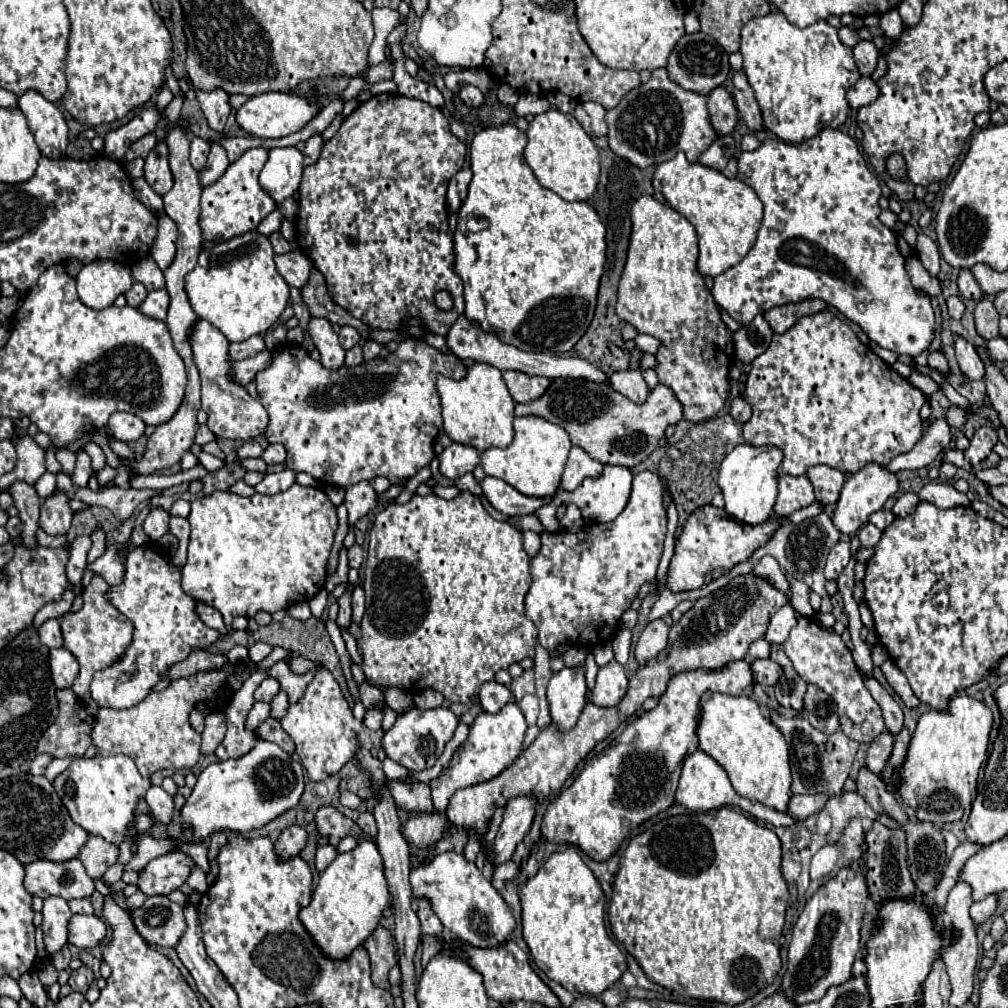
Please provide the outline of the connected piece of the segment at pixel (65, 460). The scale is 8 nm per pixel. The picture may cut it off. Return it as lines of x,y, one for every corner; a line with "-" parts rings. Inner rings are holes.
57,449
55,455
57,455
57,461
59,461
61,467
63,467
63,473
71,475
73,469
75,469
75,453
71,453
71,451
67,451
67,449

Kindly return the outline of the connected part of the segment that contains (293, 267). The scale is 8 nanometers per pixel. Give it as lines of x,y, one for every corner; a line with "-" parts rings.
299,251
285,253
285,255
275,255
277,271
283,275
283,279
297,289
305,287
305,281
309,281
309,271
311,271
311,261

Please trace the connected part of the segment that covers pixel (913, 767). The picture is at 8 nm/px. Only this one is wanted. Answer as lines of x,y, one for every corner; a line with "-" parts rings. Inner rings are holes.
955,695
951,699
949,711
947,713
939,713
939,711
927,711
921,715
917,729
911,737
911,745
909,745
909,753
907,753
907,761
901,767
901,787
895,793
895,797
903,799
907,805
911,805
917,811
917,819
919,821
929,821
929,823
951,823
951,821
959,821
963,817
965,807
971,807
973,797
977,793
977,779
979,779
979,771
987,761
989,755
989,733
993,727
993,713
991,709
969,695

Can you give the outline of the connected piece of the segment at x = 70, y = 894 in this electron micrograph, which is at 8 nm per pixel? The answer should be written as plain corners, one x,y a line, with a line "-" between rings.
41,859
25,867
25,889
41,899
47,895
57,895
71,901
91,897
95,891
95,881
87,875
79,859
69,859
63,863

